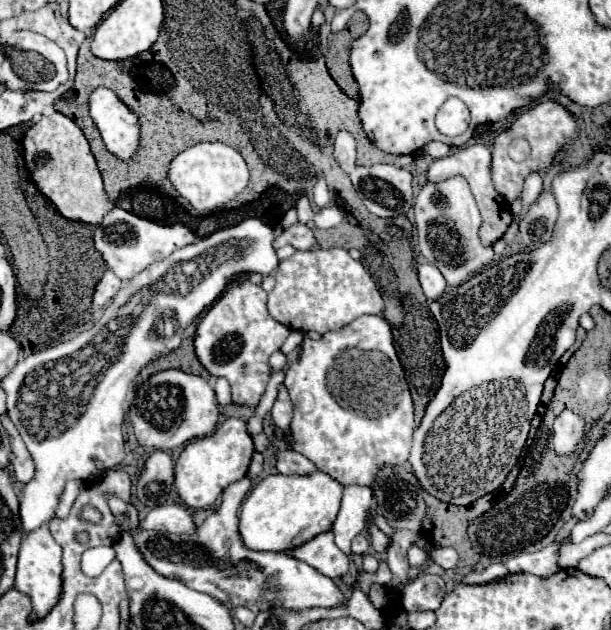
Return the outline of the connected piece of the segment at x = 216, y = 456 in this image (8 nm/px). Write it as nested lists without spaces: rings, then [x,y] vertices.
[[[234,417],[218,425],[212,435],[188,441],[174,467],[174,485],[180,499],[194,509],[212,507],[228,485],[246,477],[252,453],[254,443],[250,433],[246,431],[246,421]]]

